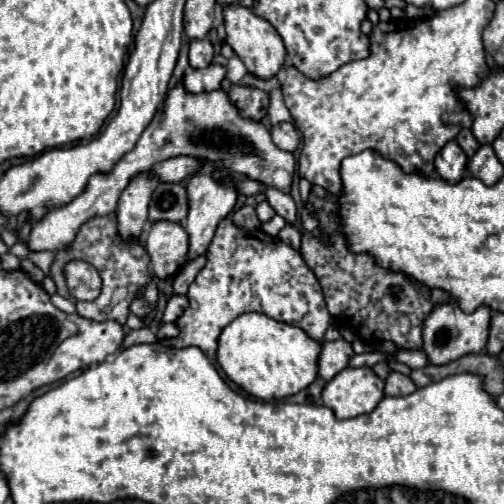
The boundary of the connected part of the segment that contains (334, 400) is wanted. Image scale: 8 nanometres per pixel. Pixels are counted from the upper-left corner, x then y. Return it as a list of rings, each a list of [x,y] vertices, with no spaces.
[[[346,368],[334,376],[322,392],[324,404],[336,412],[336,418],[370,414],[382,398],[384,380],[378,378],[372,368]]]

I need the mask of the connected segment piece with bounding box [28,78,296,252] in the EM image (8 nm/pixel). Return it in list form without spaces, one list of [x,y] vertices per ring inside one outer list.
[[[178,78],[176,86],[168,92],[164,104],[160,106],[148,128],[142,132],[136,146],[130,152],[126,152],[110,172],[96,172],[88,180],[84,192],[76,196],[72,202],[48,210],[46,216],[34,224],[28,236],[28,248],[34,252],[56,252],[60,248],[66,248],[68,244],[72,244],[84,220],[90,220],[92,216],[104,216],[116,210],[122,190],[130,184],[134,176],[148,172],[156,162],[176,156],[192,156],[204,162],[214,162],[222,168],[254,178],[266,186],[274,186],[274,180],[280,180],[280,172],[284,172],[286,188],[282,190],[286,192],[290,190],[290,180],[296,170],[294,154],[280,150],[272,142],[270,132],[262,122],[242,116],[240,108],[234,102],[230,102],[226,90],[192,94],[184,88],[182,78]]]

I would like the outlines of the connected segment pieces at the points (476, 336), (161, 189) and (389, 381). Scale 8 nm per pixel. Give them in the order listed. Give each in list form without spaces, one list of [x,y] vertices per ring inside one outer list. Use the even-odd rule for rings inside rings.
[[[456,302],[436,304],[430,316],[424,320],[424,352],[430,364],[448,364],[464,354],[476,354],[488,344],[488,324],[492,320],[492,310],[488,306],[480,306],[472,314],[464,314]]]
[[[158,184],[150,200],[150,222],[180,222],[188,214],[188,194],[184,184]]]
[[[392,372],[386,378],[386,396],[406,396],[412,392],[416,392],[416,384],[408,376],[400,372]]]

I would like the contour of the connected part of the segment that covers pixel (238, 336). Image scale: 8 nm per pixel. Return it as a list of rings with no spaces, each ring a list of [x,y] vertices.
[[[244,312],[236,320],[232,320],[218,338],[218,364],[234,380],[242,386],[248,394],[260,400],[282,400],[288,398],[304,388],[308,388],[318,376],[318,356],[320,356],[320,342],[310,338],[300,326],[278,322],[262,312]]]

